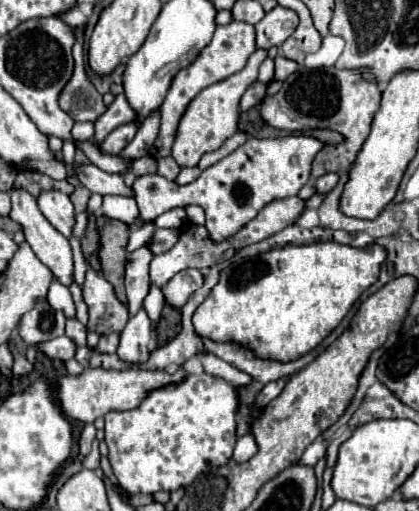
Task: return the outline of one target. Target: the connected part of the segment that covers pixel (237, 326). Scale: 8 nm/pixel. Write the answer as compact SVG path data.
M313 241L309 245L277 247L241 263L233 263L221 271L219 283L195 311L195 331L201 337L209 337L213 341L243 343L259 357L271 357L277 361L297 359L309 353L341 323L361 293L379 279L379 271L385 259L385 247L377 243L367 247L351 247L335 241Z

